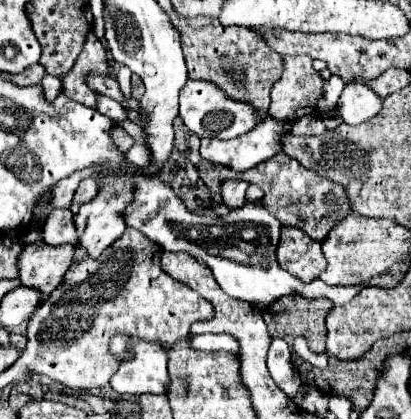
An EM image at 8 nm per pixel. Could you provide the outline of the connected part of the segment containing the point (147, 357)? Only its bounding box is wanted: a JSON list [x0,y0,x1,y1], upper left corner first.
[109,333,169,395]

